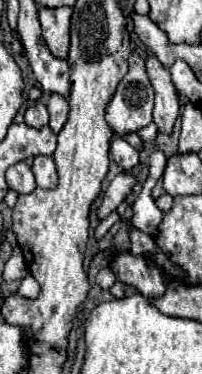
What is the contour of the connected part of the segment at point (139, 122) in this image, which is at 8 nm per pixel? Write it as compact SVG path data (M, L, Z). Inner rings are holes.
M133 53L129 71L107 105L107 123L119 135L137 133L153 121L153 87L145 71L145 59Z

